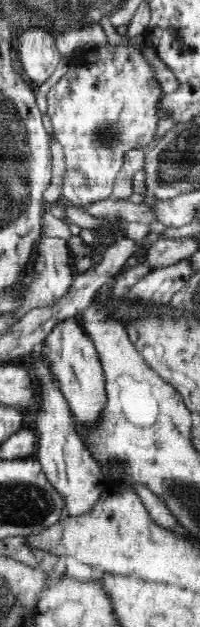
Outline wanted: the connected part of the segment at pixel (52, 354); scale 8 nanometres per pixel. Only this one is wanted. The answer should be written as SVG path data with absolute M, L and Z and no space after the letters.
M76 318L60 321L36 352L40 352L40 356L50 366L50 372L54 374L60 391L64 392L64 398L68 401L78 425L94 425L98 419L102 419L102 411L107 403L104 370L96 347L76 322Z

